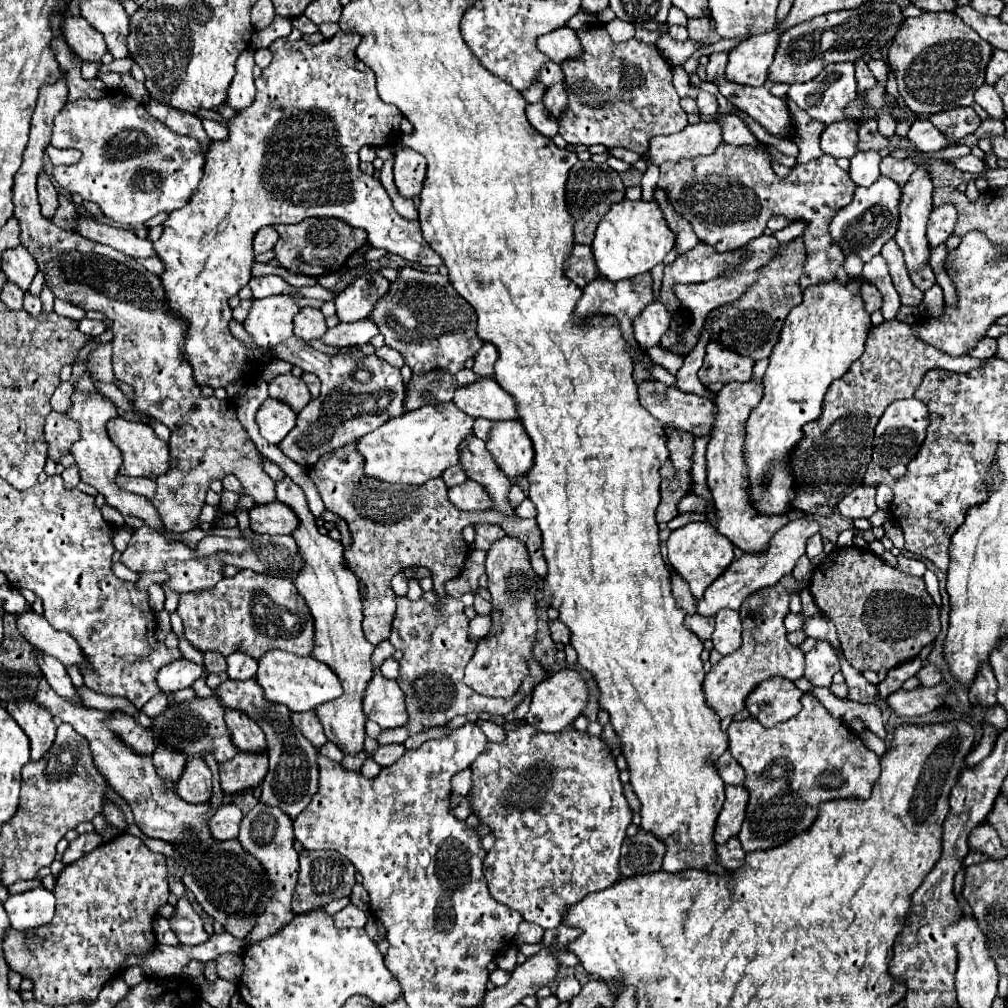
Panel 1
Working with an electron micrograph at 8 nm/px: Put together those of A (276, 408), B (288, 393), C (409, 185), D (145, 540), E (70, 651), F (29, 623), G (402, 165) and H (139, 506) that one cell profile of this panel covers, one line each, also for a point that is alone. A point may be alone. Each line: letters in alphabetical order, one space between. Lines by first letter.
A
B
C G
D
E F
H

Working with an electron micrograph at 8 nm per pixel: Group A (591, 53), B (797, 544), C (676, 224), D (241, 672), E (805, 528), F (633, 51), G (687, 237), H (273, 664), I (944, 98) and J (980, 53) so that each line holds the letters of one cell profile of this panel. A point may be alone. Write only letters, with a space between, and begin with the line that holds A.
A F
B E
C G
D
H
I J

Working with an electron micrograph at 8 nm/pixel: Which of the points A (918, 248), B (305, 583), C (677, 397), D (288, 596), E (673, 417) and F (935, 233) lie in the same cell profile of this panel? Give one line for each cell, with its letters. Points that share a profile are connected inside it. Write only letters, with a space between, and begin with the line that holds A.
A
B
C E
D
F

